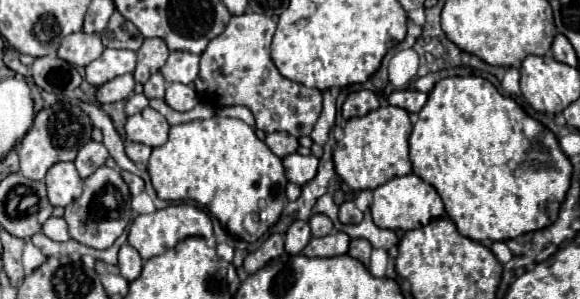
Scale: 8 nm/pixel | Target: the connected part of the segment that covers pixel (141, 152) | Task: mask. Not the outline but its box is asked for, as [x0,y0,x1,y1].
[125,142,151,168]

